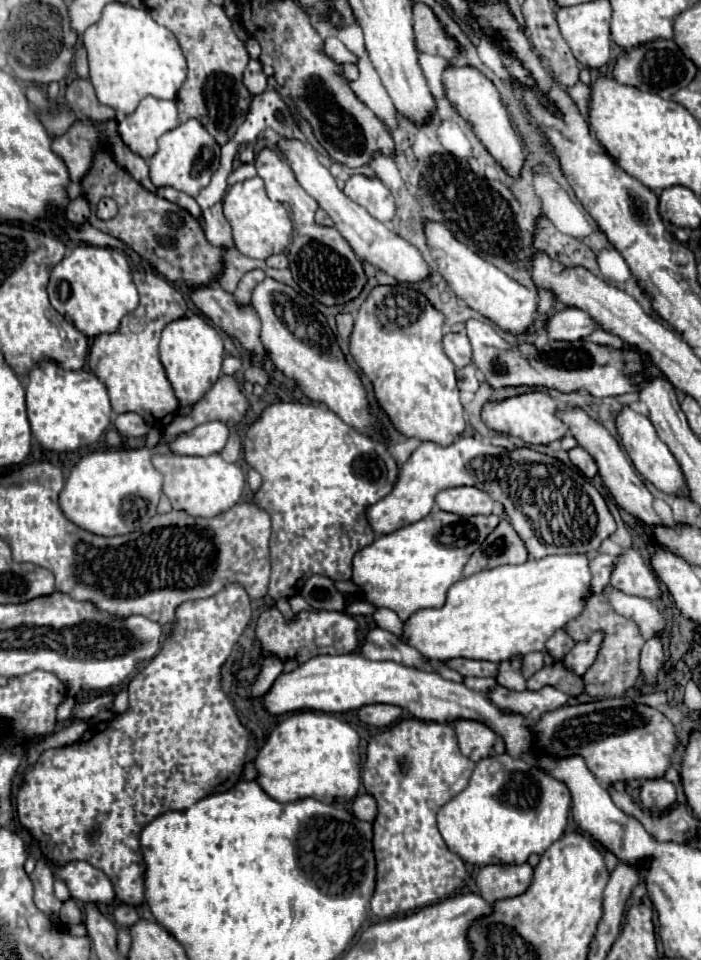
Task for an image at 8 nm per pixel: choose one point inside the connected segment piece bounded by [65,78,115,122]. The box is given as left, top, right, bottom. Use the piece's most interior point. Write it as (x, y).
(80, 95)

